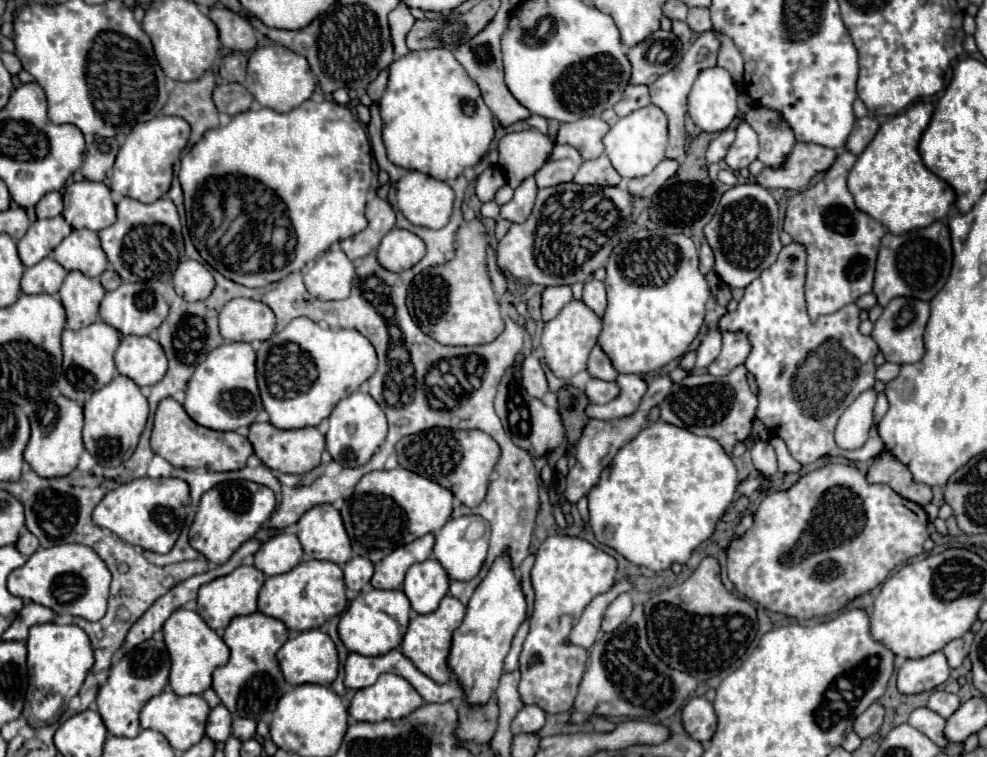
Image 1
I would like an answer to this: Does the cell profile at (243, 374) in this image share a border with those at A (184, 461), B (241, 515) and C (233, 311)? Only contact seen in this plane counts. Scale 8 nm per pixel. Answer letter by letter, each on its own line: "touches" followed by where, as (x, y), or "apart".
A: touches (208, 427)
B: apart
C: touches (240, 341)

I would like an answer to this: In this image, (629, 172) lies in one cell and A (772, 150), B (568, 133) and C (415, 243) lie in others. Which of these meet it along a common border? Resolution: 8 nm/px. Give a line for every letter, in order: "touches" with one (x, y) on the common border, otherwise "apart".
A: apart
B: touches (603, 136)
C: apart

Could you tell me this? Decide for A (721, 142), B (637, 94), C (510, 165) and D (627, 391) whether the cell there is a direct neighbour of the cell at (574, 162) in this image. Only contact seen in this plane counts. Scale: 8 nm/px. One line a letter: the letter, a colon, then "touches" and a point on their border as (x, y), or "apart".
A: apart
B: apart
C: touches (545, 160)
D: apart

